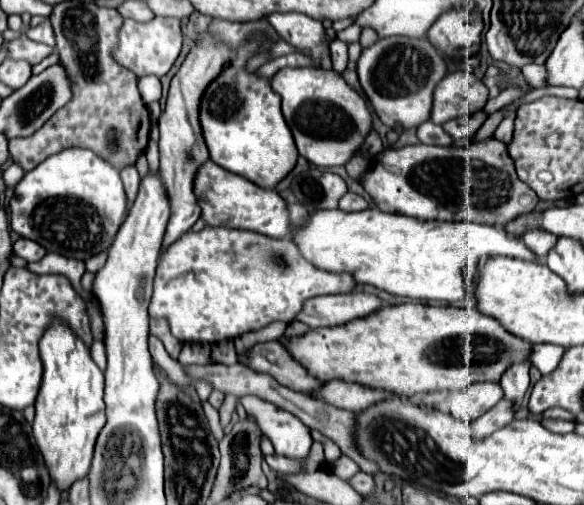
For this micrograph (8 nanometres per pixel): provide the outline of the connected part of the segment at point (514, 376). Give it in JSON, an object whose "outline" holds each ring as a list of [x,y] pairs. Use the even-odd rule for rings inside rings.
{"outline":[[[524,363],[524,367],[512,367],[512,371],[508,371],[508,375],[504,375],[504,379],[500,379],[500,387],[504,391],[506,401],[522,403],[526,389],[530,385],[528,367],[530,367],[528,363]]]}

